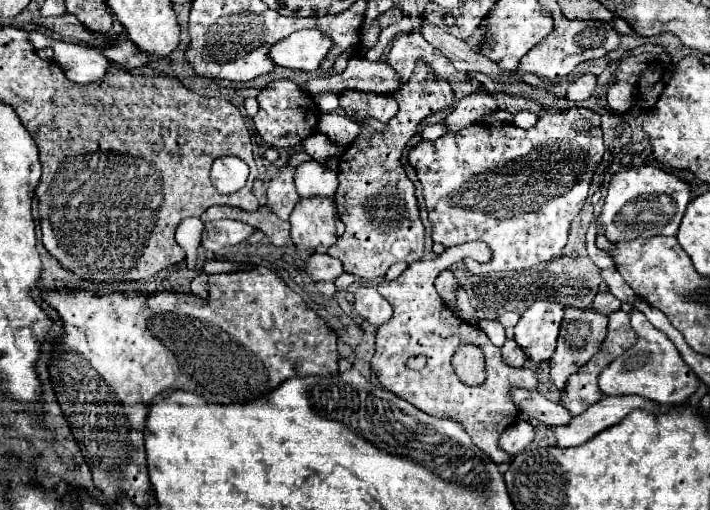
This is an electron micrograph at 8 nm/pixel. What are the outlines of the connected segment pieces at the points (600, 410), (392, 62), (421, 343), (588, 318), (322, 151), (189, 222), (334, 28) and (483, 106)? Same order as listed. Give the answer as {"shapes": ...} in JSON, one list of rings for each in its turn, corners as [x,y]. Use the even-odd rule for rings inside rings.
{"shapes":[[[[602,397],[602,401],[586,409],[582,415],[574,417],[570,425],[554,429],[554,435],[558,439],[556,445],[558,447],[582,445],[592,437],[596,437],[600,431],[620,423],[634,409],[660,413],[662,405],[656,405],[654,401],[648,401],[644,397]]],[[[422,31],[396,38],[388,53],[386,63],[398,72],[402,85],[408,83],[408,79],[412,77],[418,63],[428,65],[436,79],[448,81],[452,75],[456,75],[456,69],[450,63],[450,59],[446,59],[436,47],[432,47],[422,37]]],[[[464,243],[446,249],[440,257],[432,261],[416,261],[394,281],[382,279],[376,289],[392,305],[394,315],[386,325],[378,327],[376,333],[376,353],[372,357],[372,371],[384,389],[406,399],[414,407],[434,415],[434,417],[452,417],[464,423],[474,445],[480,447],[494,463],[506,463],[512,457],[504,453],[498,445],[498,437],[508,425],[518,419],[518,409],[512,405],[512,389],[536,389],[538,377],[534,369],[520,367],[512,369],[502,361],[500,349],[494,347],[488,335],[470,323],[464,323],[450,311],[438,291],[434,289],[434,279],[440,271],[450,269],[452,263],[472,257],[476,261],[488,261],[490,251],[484,243]],[[460,345],[478,345],[486,357],[486,381],[478,387],[464,385],[452,371],[450,359]],[[416,355],[426,355],[428,363],[424,369],[414,371],[408,367],[408,359]]],[[[570,307],[566,311],[566,317],[560,327],[558,347],[552,355],[552,359],[548,361],[550,363],[550,377],[552,377],[554,385],[558,387],[558,391],[564,391],[568,377],[572,373],[576,373],[582,365],[586,365],[600,351],[606,333],[608,333],[608,317],[606,315],[600,315],[600,313],[594,313],[588,309],[582,311],[582,309],[574,309],[574,307]]],[[[316,131],[314,135],[308,135],[308,137],[300,143],[300,147],[302,147],[308,155],[312,155],[316,161],[324,161],[324,157],[332,157],[332,153],[336,153],[334,143],[332,143],[324,133],[320,133],[320,131]]],[[[184,219],[178,229],[176,229],[176,241],[186,249],[186,263],[194,263],[196,259],[196,249],[200,245],[200,235],[202,235],[202,221],[200,219]]],[[[356,1],[356,5],[350,5],[350,9],[344,13],[318,19],[318,29],[328,33],[334,41],[332,51],[322,63],[322,69],[330,69],[334,65],[334,59],[344,49],[360,45],[360,29],[364,23],[364,13],[366,13],[366,1]]],[[[480,85],[480,91],[470,93],[458,101],[456,109],[444,119],[444,123],[448,125],[448,131],[456,133],[472,123],[482,121],[488,115],[494,115],[496,111],[498,111],[498,99],[492,93],[488,93],[484,85]]]]}

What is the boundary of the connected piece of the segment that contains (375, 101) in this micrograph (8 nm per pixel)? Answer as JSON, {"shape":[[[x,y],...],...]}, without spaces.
{"shape":[[[342,91],[340,93],[340,107],[346,111],[348,117],[362,121],[366,117],[376,117],[378,121],[388,123],[396,113],[396,103],[390,101],[386,95],[376,93],[362,93],[362,91]]]}

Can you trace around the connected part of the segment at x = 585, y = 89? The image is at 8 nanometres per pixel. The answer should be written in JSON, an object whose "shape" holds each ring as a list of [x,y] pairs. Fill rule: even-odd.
{"shape":[[[588,73],[588,75],[582,75],[582,77],[578,77],[576,81],[570,83],[566,99],[574,101],[574,103],[580,103],[580,101],[592,97],[594,91],[596,91],[596,75]]]}

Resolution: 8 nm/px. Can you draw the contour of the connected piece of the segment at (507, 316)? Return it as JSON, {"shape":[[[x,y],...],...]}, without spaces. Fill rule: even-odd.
{"shape":[[[502,313],[502,315],[498,317],[498,321],[506,327],[506,337],[508,337],[508,339],[514,337],[514,327],[516,327],[518,319],[520,319],[520,313]]]}

